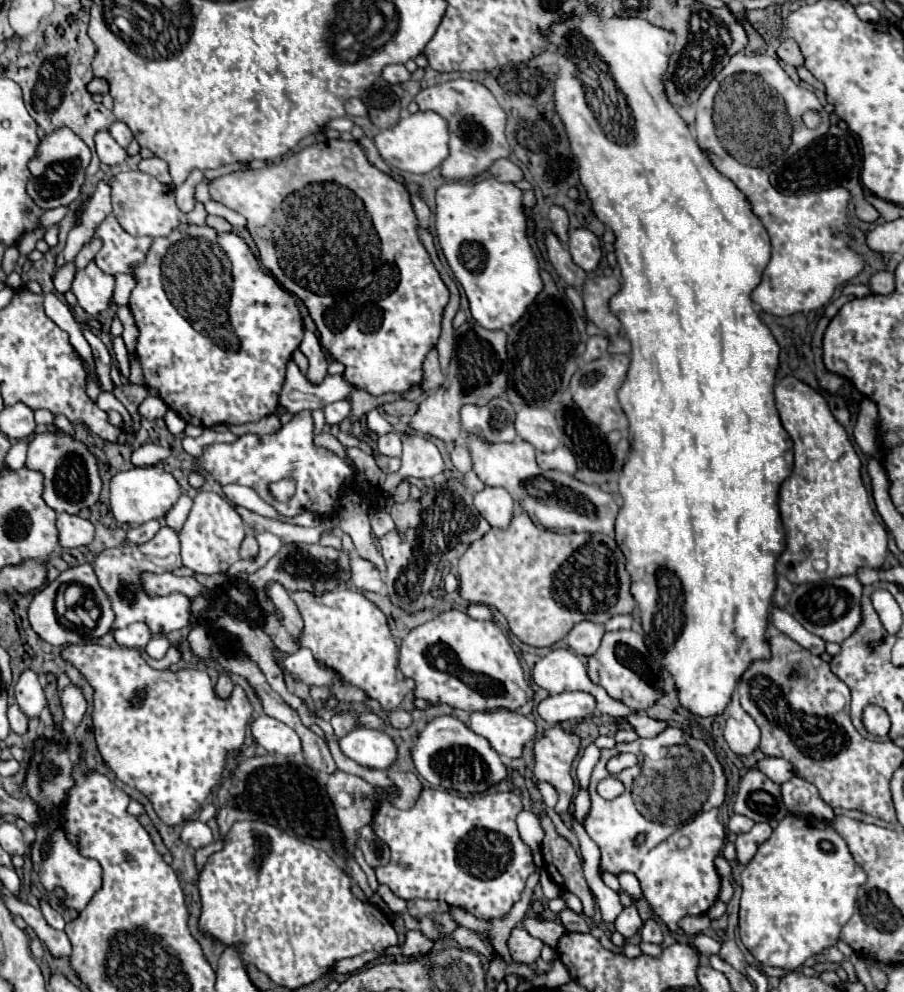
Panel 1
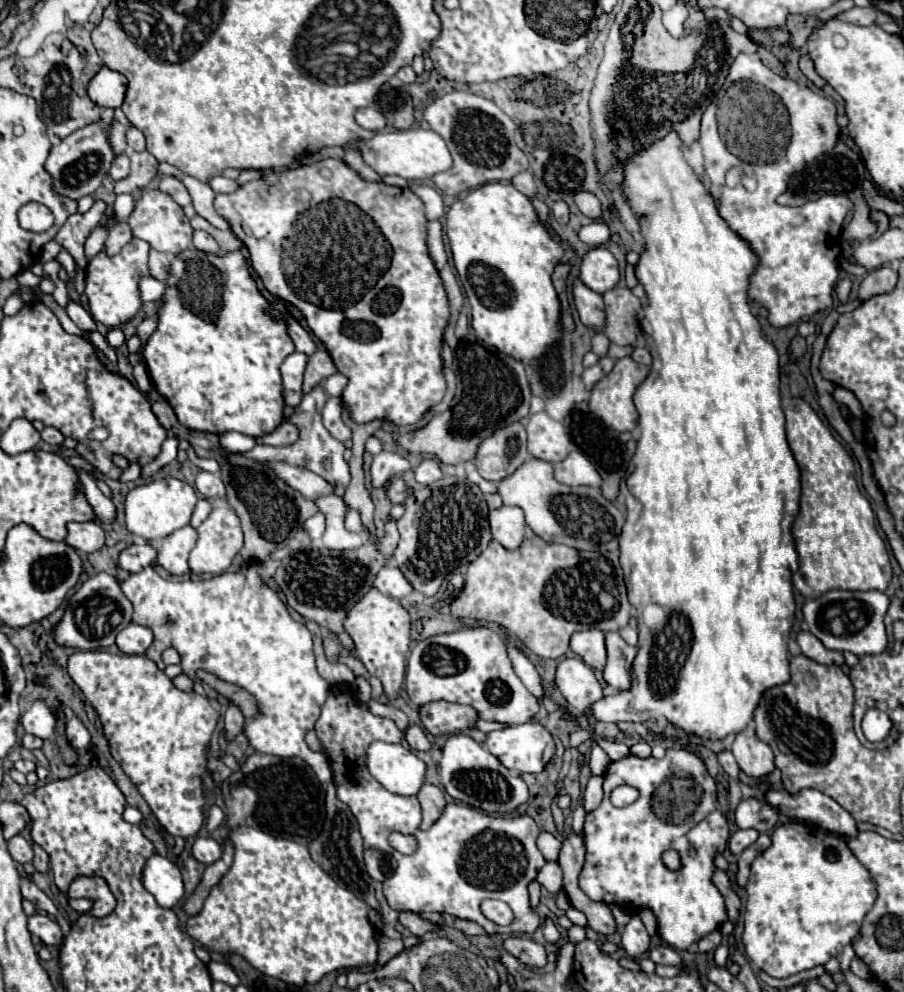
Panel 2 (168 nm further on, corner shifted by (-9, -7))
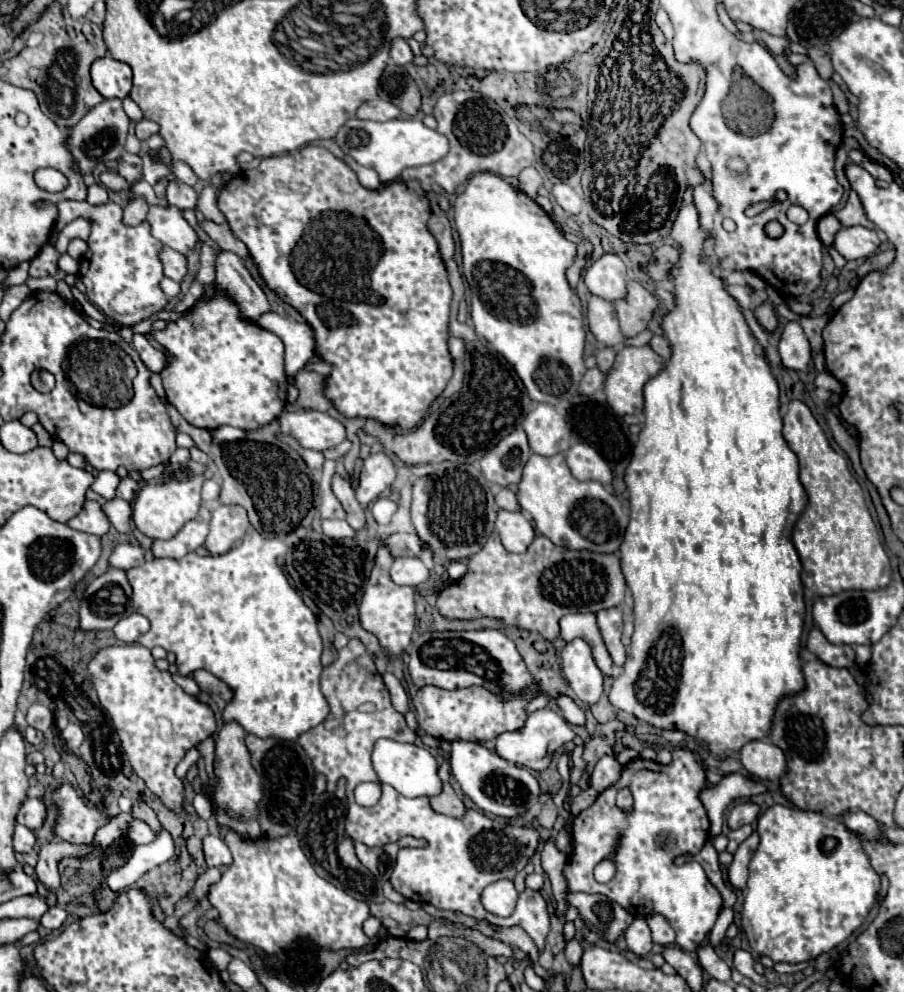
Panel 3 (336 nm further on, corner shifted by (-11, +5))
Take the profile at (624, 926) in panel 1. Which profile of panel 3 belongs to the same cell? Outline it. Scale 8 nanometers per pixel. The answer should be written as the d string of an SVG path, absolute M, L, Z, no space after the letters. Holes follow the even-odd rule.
M636 918L624 936L630 952L636 956L648 956L652 952L652 936L644 918Z

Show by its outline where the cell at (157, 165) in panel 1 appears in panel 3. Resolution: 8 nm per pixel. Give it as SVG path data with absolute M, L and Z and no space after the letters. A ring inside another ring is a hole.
M170 182L168 190L166 190L166 198L172 206L180 208L180 210L194 210L196 208L196 192L192 186L182 184L182 182Z

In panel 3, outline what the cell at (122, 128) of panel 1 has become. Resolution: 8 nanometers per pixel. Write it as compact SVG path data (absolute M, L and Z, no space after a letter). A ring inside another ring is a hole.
M142 120L136 124L136 136L138 140L148 140L152 134L156 134L160 130L160 126L152 120Z

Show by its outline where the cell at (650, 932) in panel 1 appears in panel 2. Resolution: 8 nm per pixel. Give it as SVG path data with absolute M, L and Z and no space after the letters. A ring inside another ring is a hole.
M654 946L648 956L656 962L656 964L672 964L672 966L682 966L682 960L680 960L680 954L670 948L670 946Z

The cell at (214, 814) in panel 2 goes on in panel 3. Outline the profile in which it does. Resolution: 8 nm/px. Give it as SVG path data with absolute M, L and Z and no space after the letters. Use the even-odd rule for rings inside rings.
M200 792L200 794L194 796L194 810L196 810L196 814L198 814L202 820L208 820L208 818L214 814L212 800L208 798L208 794Z

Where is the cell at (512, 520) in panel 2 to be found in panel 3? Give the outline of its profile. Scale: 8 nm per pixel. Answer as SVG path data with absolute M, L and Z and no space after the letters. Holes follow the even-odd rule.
M498 510L496 518L496 534L500 536L506 550L522 554L534 540L534 526L522 512Z

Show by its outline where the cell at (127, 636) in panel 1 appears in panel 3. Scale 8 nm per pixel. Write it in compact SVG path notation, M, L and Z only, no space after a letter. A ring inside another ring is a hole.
M132 614L122 618L116 626L114 626L114 634L118 640L122 642L136 642L138 636L142 636L144 632L150 630L150 622L142 616L142 614Z

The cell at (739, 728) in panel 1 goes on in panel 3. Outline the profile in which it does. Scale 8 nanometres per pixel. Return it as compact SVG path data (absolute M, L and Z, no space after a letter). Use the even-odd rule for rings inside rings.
M752 740L740 750L740 760L744 768L760 780L780 780L786 772L784 752L770 740Z

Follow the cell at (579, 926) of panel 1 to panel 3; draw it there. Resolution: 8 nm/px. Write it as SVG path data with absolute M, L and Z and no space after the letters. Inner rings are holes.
M574 938L572 942L568 942L564 954L566 954L566 960L568 960L572 966L578 966L578 964L580 964L580 958L582 958L582 942L576 940L576 938Z

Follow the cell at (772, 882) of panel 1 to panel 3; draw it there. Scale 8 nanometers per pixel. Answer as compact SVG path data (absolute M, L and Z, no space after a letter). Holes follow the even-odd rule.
M770 806L760 818L758 818L758 826L756 832L760 834L760 844L752 856L750 862L750 876L748 876L748 888L746 888L746 898L744 898L744 908L742 908L742 930L746 932L746 938L750 942L750 946L764 956L770 956L774 962L788 962L788 964L800 964L800 962L810 962L816 960L820 954L830 952L832 948L836 948L838 944L842 944L844 940L848 940L852 936L852 932L856 928L862 926L862 922L866 920L868 912L872 910L876 896L880 892L880 876L874 872L874 868L870 866L870 860L862 848L862 842L856 834L852 834L852 830L846 828L846 824L840 818L830 818L824 816L820 812L806 812L806 810L796 810L792 806Z

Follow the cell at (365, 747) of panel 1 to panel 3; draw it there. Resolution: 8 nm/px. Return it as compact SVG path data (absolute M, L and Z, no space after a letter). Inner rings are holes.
M382 738L374 746L372 766L382 784L392 786L396 792L400 792L406 798L418 798L418 796L430 798L442 792L442 780L438 778L438 764L434 756L426 748L420 748L416 744L402 744Z

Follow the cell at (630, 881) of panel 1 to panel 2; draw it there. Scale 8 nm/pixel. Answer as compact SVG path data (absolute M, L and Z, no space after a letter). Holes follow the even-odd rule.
M642 908L642 910L638 912L638 916L640 916L640 920L644 922L644 926L646 926L648 934L650 934L650 936L654 936L654 934L656 934L656 916L652 914L652 910Z

